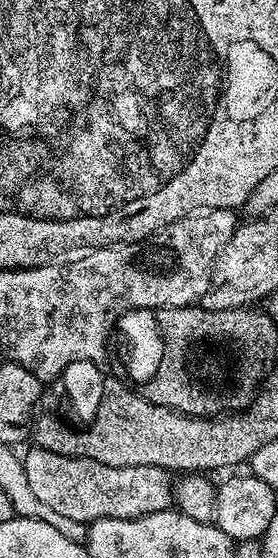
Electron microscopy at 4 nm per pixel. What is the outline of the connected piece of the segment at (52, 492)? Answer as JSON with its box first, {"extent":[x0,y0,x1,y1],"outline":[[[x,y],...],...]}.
{"extent":[22,447,172,523],"outline":[[[30,447],[24,453],[22,466],[28,475],[28,487],[32,487],[40,503],[53,507],[67,519],[83,523],[100,519],[132,519],[169,509],[172,505],[171,474],[155,465],[126,465],[117,469],[89,459],[61,457],[47,449]]]}

